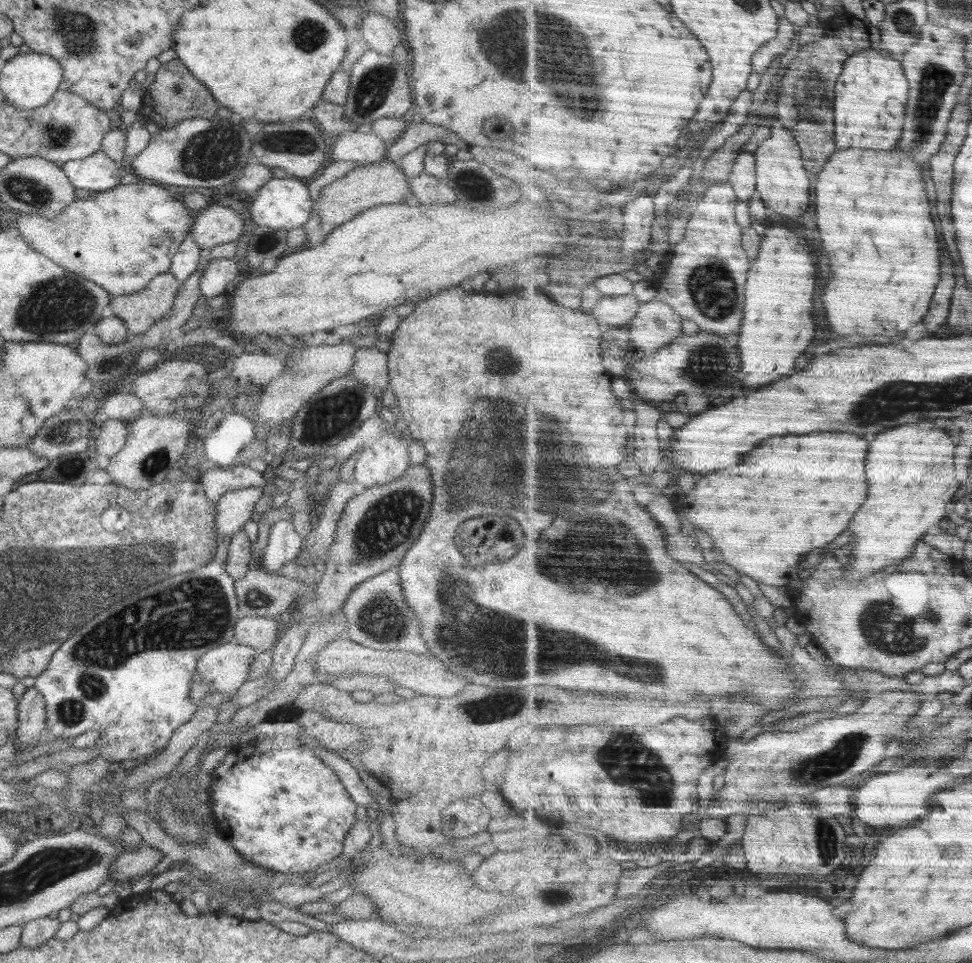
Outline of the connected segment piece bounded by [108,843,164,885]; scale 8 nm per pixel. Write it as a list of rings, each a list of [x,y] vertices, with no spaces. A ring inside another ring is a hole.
[[[145,843],[138,849],[124,849],[114,860],[108,880],[115,879],[116,882],[123,882],[123,885],[125,885],[125,880],[132,882],[134,878],[152,870],[163,856],[164,853],[160,849]]]

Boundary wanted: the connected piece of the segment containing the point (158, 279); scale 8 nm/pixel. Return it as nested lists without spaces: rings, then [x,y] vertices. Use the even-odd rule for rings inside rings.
[[[169,272],[157,275],[136,293],[111,296],[108,314],[120,318],[129,334],[145,334],[150,326],[172,310],[180,286]]]

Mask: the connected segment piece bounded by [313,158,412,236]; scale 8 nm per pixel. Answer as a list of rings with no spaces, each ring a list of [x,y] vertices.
[[[383,159],[376,163],[360,164],[349,171],[342,178],[318,190],[320,196],[314,201],[313,213],[318,214],[322,235],[328,235],[333,228],[349,222],[360,212],[379,205],[392,205],[406,203],[412,200],[409,186],[410,180],[400,170],[396,163],[390,159]]]

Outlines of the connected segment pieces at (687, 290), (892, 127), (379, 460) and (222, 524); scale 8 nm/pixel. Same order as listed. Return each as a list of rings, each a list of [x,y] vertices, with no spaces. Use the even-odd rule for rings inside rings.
[[[730,180],[724,181],[722,183],[716,183],[716,185],[710,187],[708,192],[706,192],[705,197],[700,201],[700,203],[694,208],[695,212],[692,214],[691,219],[688,222],[687,230],[688,234],[685,234],[684,240],[681,240],[674,248],[676,252],[671,252],[668,258],[672,260],[667,260],[666,262],[666,278],[662,278],[662,284],[660,284],[660,290],[658,290],[658,298],[660,300],[666,300],[670,303],[670,306],[676,308],[676,312],[683,316],[685,319],[693,320],[700,326],[701,330],[706,330],[706,332],[712,332],[712,334],[720,334],[720,336],[730,336],[730,334],[738,334],[740,328],[742,328],[742,320],[744,320],[744,306],[746,306],[746,282],[748,282],[748,274],[750,274],[750,256],[746,254],[746,248],[742,244],[742,226],[738,224],[736,220],[736,214],[739,207],[739,198],[735,189],[735,186]]]
[[[883,47],[880,51],[872,48],[855,54],[847,62],[837,85],[836,142],[840,150],[894,150],[904,134],[911,88],[904,64],[896,54]]]
[[[399,428],[384,433],[372,446],[366,446],[368,450],[360,452],[357,455],[356,464],[354,464],[354,478],[357,487],[359,487],[359,484],[362,484],[364,489],[370,489],[374,485],[384,486],[384,484],[400,478],[411,465],[408,458],[408,442],[409,440],[400,436]]]
[[[239,489],[226,492],[215,504],[216,533],[223,542],[225,536],[232,538],[249,520],[254,505],[262,497],[262,489]]]

